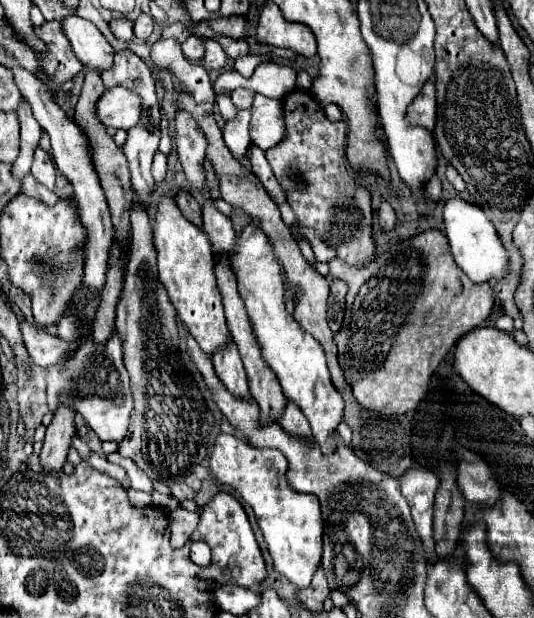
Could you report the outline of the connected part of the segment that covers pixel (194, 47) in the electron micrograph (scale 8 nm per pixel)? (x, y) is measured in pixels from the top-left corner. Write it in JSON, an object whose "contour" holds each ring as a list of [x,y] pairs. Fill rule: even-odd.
{"contour":[[[190,36],[186,42],[182,42],[182,52],[184,52],[184,56],[188,58],[188,60],[200,60],[200,58],[204,58],[204,42],[202,42],[202,38],[200,36]]]}

